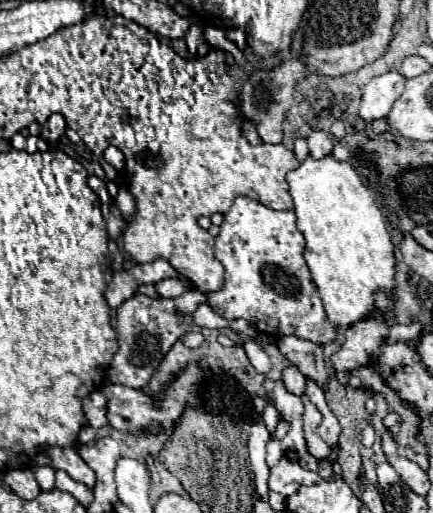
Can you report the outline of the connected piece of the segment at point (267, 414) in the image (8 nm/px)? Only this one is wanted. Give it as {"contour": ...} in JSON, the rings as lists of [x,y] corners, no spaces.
{"contour":[[[266,379],[264,381],[264,389],[266,389],[266,397],[264,397],[266,407],[264,407],[264,413],[262,413],[262,421],[264,421],[264,425],[266,425],[266,429],[268,429],[270,437],[272,437],[274,431],[276,431],[276,427],[278,427],[278,423],[280,423],[280,413],[274,407],[274,395],[272,395],[274,381],[272,379]]]}

